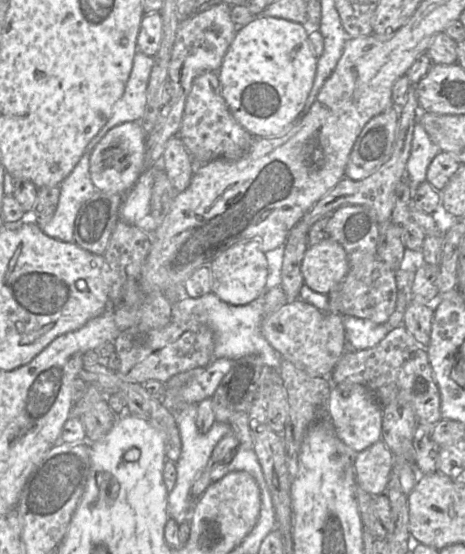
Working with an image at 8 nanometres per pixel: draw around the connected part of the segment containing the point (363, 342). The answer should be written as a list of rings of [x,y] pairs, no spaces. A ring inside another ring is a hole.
[[[412,284],[398,290],[396,307],[388,321],[377,324],[368,319],[341,315],[345,329],[345,352],[361,351],[377,345],[389,332],[402,325],[406,308],[412,300]]]

